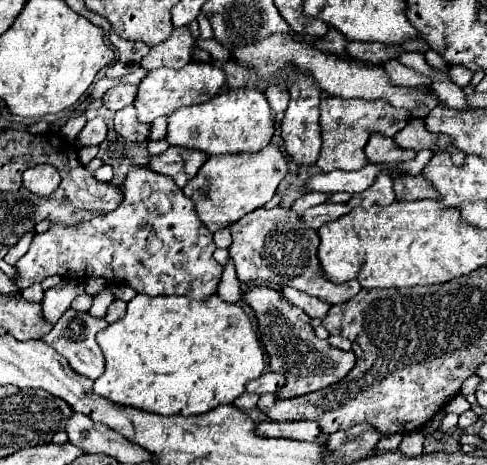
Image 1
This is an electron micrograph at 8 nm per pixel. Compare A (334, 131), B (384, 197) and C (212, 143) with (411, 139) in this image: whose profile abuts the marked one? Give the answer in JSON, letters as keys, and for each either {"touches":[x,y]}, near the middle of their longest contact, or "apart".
{"A":{"touches":[403,127]},"B":"apart","C":"apart"}

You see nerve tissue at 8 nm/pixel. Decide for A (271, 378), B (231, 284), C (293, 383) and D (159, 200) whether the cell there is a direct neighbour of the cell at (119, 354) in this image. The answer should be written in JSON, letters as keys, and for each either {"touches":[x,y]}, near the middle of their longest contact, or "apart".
{"A":{"touches":[252,379]},"B":{"touches":[225,299]},"C":{"touches":[262,348]},"D":{"touches":[176,295]}}

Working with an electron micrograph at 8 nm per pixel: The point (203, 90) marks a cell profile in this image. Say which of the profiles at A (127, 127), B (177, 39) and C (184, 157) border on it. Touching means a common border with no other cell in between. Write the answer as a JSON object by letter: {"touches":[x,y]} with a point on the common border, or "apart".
{"A":{"touches":[136,116]},"B":{"touches":[171,68]},"C":"apart"}

